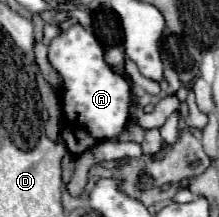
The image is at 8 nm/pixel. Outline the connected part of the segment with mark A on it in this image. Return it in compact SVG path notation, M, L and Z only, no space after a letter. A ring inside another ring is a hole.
M75 24L69 30L65 30L61 36L57 36L49 46L49 62L63 78L63 88L57 90L61 102L63 102L63 108L75 106L77 124L81 124L85 130L85 132L81 132L73 124L67 124L63 128L65 140L75 138L75 146L71 146L73 154L81 154L87 148L95 146L99 140L103 140L107 136L117 136L123 132L127 118L129 118L131 88L123 76L115 74L107 66L107 62L103 58L103 48L89 30L85 30L81 24ZM79 138L85 138L85 142L81 144Z

